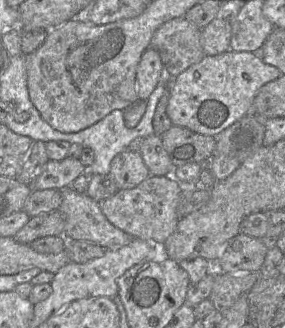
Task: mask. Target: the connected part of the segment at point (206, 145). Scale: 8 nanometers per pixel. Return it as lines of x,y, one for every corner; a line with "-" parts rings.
172,125
161,135
164,149
174,167
189,163
207,164
216,149
216,138

